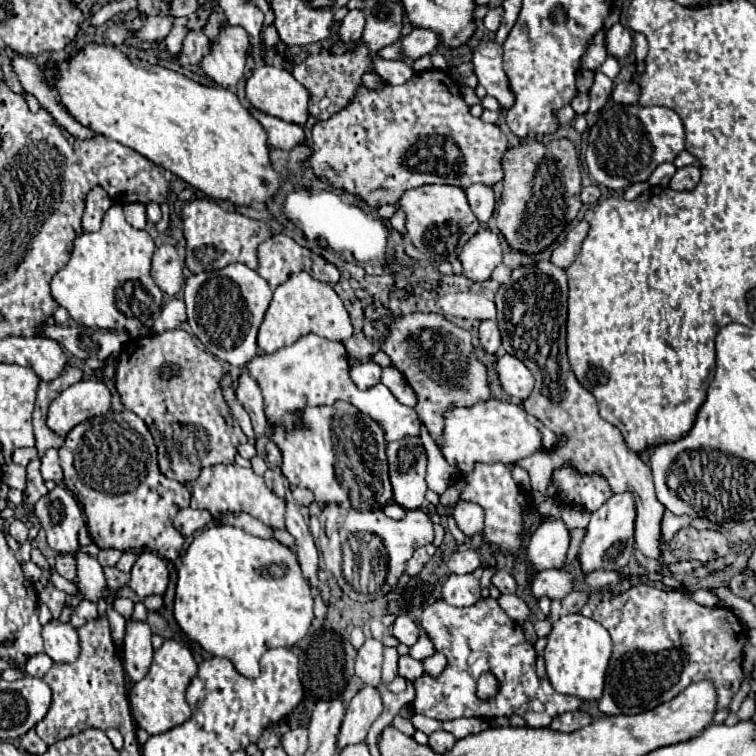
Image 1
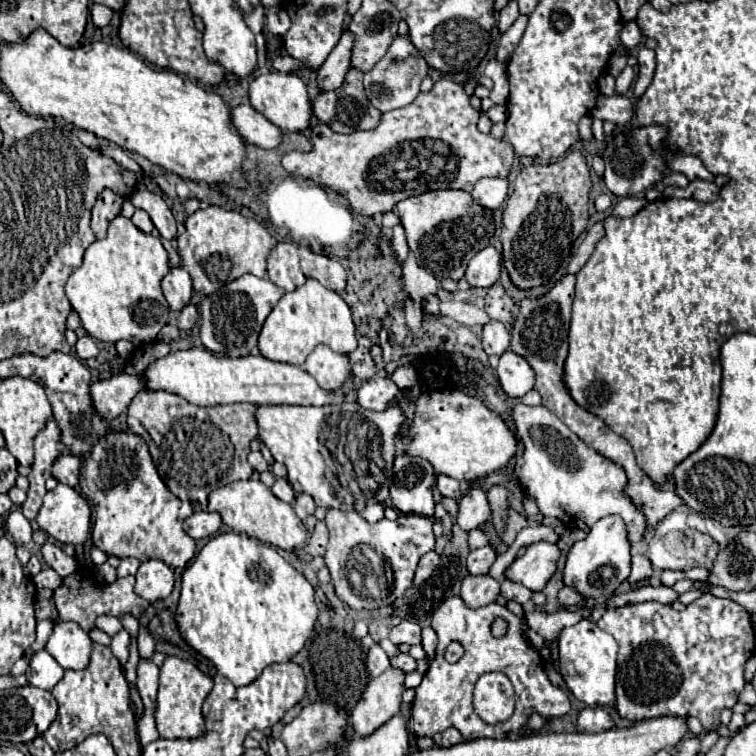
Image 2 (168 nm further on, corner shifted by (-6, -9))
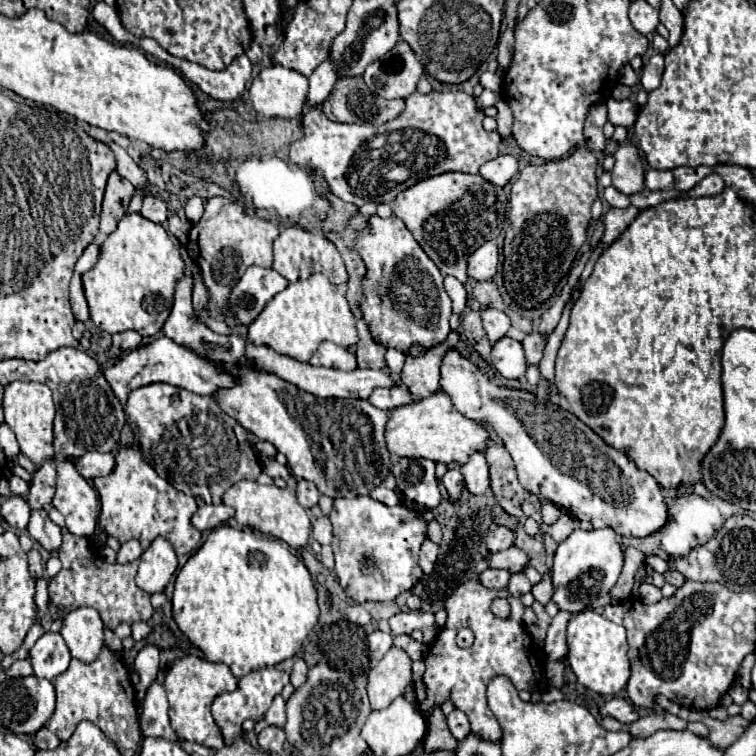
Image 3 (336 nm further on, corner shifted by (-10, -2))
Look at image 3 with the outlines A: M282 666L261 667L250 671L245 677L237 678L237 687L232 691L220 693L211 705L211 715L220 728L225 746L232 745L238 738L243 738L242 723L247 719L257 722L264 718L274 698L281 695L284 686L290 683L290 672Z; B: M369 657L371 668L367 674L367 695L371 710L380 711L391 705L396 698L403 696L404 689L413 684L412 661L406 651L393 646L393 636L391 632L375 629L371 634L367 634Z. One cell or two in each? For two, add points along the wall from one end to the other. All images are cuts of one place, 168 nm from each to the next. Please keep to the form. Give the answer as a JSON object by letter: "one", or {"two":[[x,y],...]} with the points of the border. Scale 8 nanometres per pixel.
{"A":"one","B":{"two":[[393,646],[383,657],[371,666]]}}

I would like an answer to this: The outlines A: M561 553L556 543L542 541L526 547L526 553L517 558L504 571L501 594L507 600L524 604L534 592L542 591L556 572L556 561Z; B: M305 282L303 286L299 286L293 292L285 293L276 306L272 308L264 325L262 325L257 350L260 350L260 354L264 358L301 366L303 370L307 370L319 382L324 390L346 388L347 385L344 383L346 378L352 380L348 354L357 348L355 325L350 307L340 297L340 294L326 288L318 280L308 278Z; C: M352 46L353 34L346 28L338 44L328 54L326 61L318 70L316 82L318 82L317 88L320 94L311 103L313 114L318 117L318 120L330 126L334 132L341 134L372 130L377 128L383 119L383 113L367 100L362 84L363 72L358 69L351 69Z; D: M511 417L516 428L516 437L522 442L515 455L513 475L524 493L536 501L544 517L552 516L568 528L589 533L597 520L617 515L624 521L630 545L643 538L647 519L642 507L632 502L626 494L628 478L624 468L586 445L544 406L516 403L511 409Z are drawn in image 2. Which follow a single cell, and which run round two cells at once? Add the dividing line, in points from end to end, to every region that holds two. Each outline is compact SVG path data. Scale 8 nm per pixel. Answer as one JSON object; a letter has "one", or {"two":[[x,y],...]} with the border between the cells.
{"A":{"two":[[505,579],[519,582],[533,592]]},"B":{"two":[[347,355],[335,351],[327,345],[319,344],[305,358],[301,365]]},"C":{"two":[[350,68],[345,74],[340,87],[320,93]]},"D":"one"}

